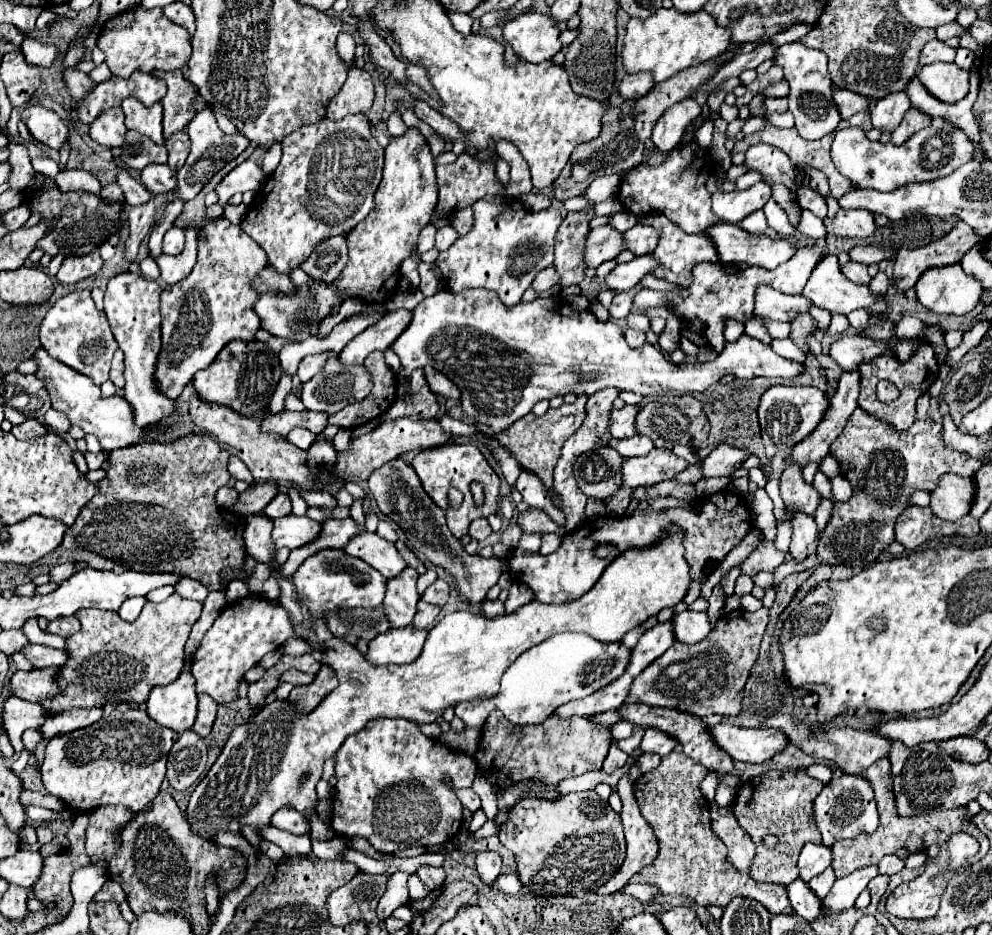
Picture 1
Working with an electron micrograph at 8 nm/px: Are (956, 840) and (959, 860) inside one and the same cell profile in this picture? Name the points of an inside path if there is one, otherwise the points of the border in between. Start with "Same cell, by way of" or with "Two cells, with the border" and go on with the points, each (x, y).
Same cell, by way of (959, 850)

